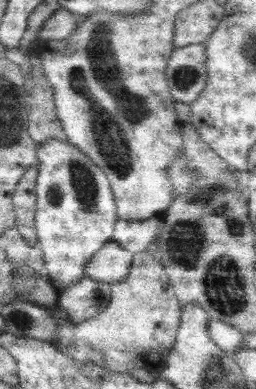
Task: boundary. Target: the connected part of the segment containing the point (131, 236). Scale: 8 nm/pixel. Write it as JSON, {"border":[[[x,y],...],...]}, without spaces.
{"border":[[[160,216],[133,221],[118,219],[111,240],[133,253],[148,250],[161,230]]]}

